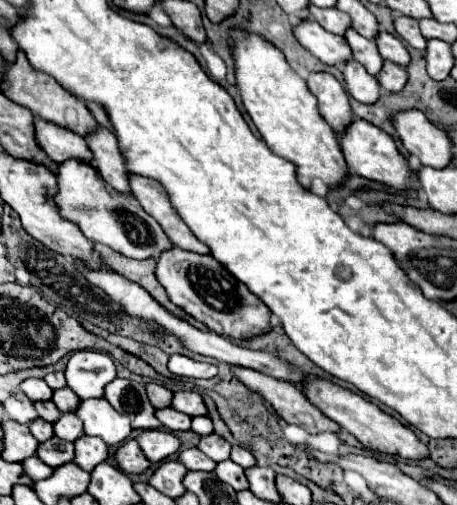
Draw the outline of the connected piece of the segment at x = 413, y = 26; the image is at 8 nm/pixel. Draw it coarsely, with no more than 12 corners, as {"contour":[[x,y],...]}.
{"contour":[[407,16],[395,18],[395,30],[413,48],[425,50],[419,22]]}

